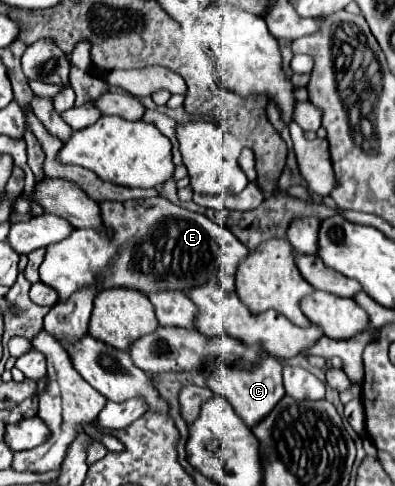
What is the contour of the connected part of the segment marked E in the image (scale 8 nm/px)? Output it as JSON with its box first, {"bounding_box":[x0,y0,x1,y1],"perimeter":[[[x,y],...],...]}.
{"bounding_box":[39,195,249,303],"perimeter":[[[159,195],[133,201],[101,201],[99,209],[105,231],[73,229],[67,239],[47,247],[39,275],[41,283],[57,291],[59,303],[65,303],[73,293],[87,287],[95,287],[97,291],[125,287],[145,295],[157,291],[189,291],[217,279],[219,257],[237,257],[237,263],[241,263],[249,255],[249,249],[227,227],[221,227],[205,215],[179,207]]]}

